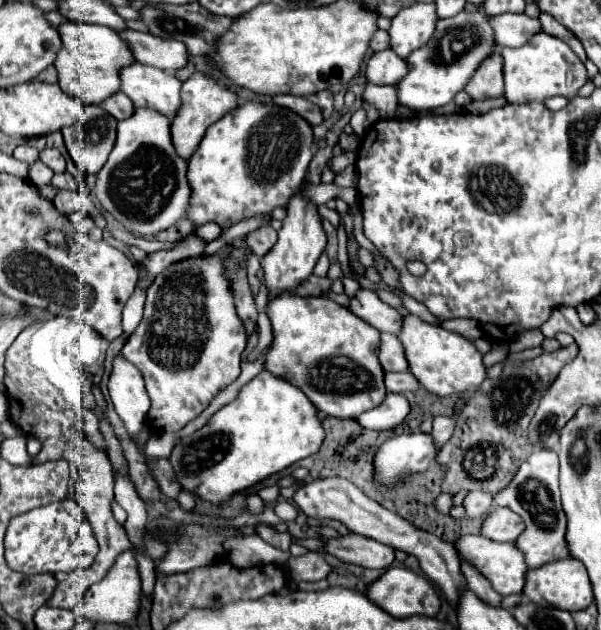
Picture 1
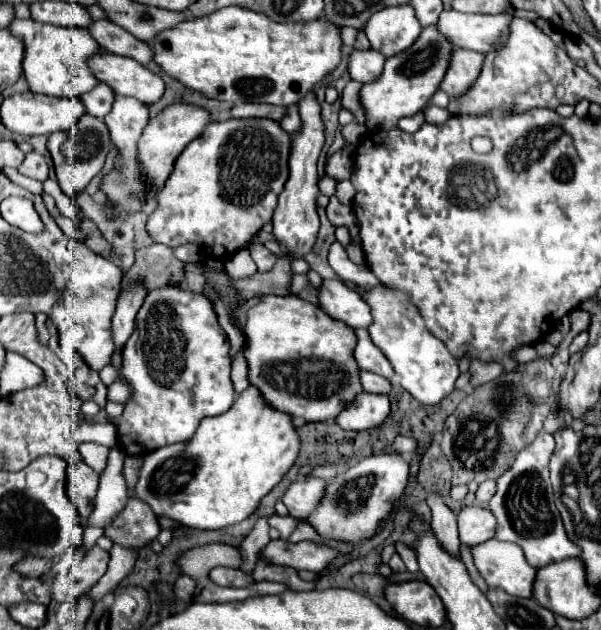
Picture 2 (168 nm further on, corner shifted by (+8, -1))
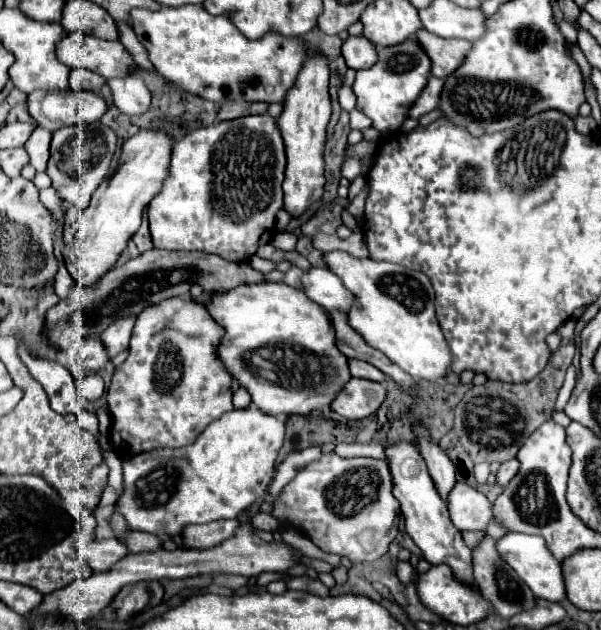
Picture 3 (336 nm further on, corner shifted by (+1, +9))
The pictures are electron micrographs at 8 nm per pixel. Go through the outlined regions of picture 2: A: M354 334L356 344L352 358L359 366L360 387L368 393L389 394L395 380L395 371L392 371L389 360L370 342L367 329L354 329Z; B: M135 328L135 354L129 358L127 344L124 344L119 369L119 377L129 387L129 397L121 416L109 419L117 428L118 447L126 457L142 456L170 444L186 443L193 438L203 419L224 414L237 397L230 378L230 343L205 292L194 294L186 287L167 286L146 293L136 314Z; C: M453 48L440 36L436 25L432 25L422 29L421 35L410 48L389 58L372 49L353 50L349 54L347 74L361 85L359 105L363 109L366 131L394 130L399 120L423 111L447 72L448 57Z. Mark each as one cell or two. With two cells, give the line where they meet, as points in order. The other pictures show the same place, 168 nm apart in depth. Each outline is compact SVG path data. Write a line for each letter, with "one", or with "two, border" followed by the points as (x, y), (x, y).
A: two, border (360, 371), (362, 369), (374, 371), (392, 381)
B: one
C: two, border (386, 58), (381, 73), (374, 80), (361, 85)

